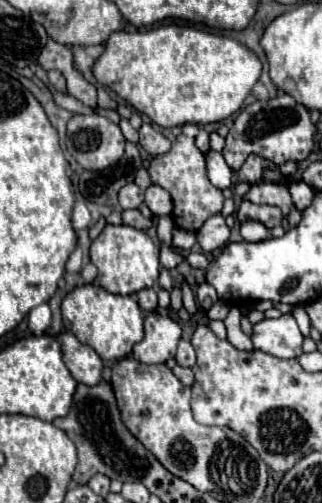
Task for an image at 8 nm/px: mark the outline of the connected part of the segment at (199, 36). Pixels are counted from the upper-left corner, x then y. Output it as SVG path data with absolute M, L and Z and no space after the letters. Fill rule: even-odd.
M169 24L145 32L113 32L105 44L103 54L93 64L93 76L103 86L111 88L119 98L127 100L135 110L147 114L157 126L173 128L187 122L223 122L231 114L239 112L243 100L249 96L251 88L261 76L261 62L249 48L241 46L241 42L233 38L199 30L193 25Z

